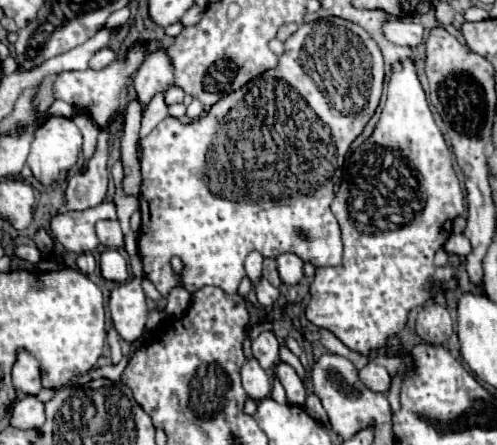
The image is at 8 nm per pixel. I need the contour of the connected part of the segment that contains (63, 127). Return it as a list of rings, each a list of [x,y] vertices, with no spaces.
[[[50,117],[38,127],[36,137],[32,139],[30,145],[30,155],[26,165],[32,169],[36,181],[48,187],[60,179],[62,171],[68,171],[76,165],[80,149],[82,149],[82,137],[80,137],[80,129],[76,129],[76,123],[68,117]]]

